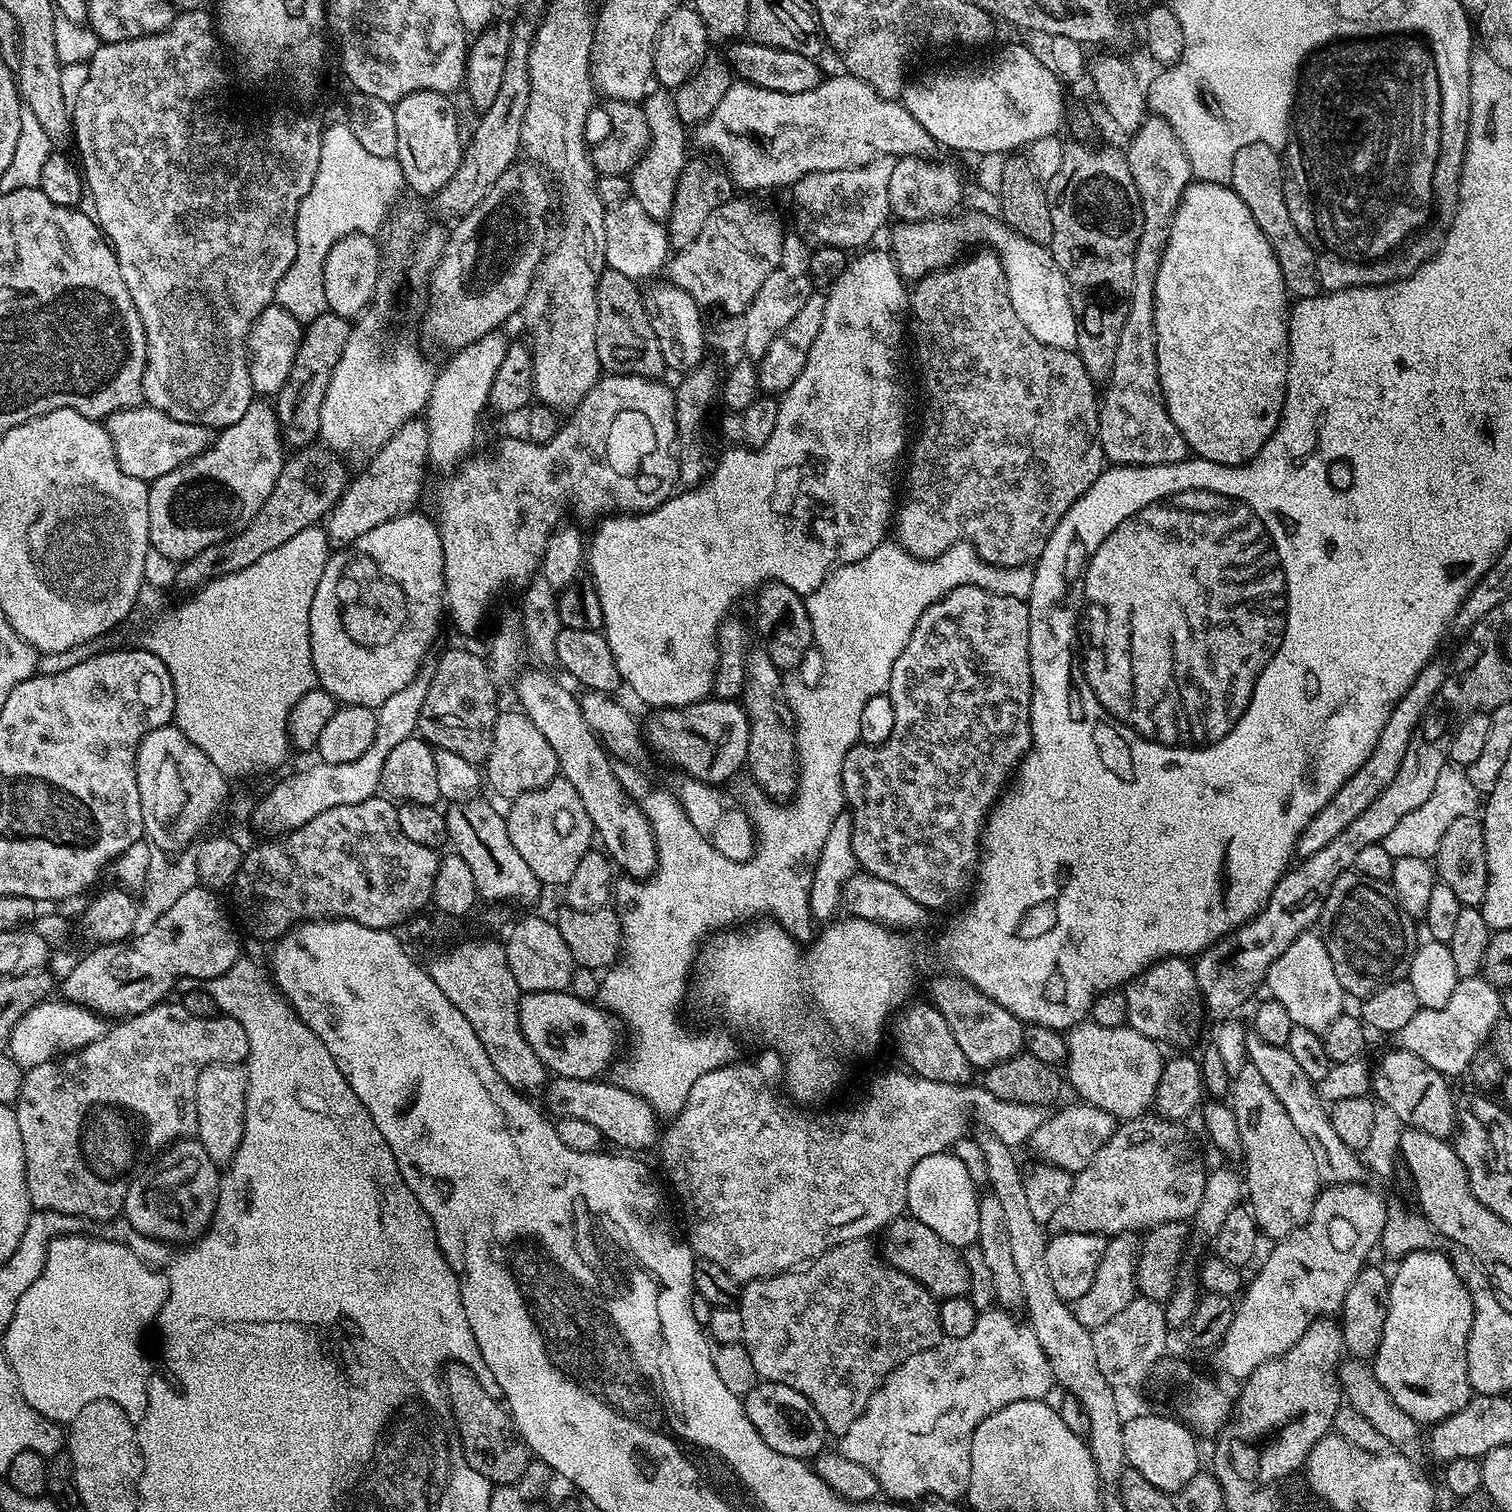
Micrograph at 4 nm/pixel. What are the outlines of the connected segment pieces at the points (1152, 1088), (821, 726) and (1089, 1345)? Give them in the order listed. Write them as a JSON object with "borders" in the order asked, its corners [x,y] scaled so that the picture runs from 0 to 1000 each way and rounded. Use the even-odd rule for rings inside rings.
{"borders":[[[[715,676],[705,683],[706,716],[706,714],[709,716],[716,729],[731,734],[739,741],[749,741],[763,732],[771,702],[771,699],[767,698],[767,693],[765,688],[743,677],[728,679]]],[[[585,358],[567,372],[551,376],[540,389],[534,392],[533,401],[537,423],[539,431],[542,431],[545,436],[545,448],[538,455],[532,455],[530,458],[522,457],[520,460],[525,477],[528,518],[532,522],[530,526],[537,525],[537,516],[548,515],[548,505],[557,505],[559,499],[569,489],[566,474],[570,475],[570,467],[573,467],[575,461],[587,458],[591,438],[601,426],[608,407],[628,390],[640,386],[651,389],[657,393],[665,393],[677,397],[683,390],[683,378],[675,374],[653,373],[640,358],[628,360],[624,365],[616,369],[603,368],[595,359]]],[[[649,748],[647,751],[646,755],[652,769],[653,782],[665,802],[664,810],[667,814],[669,831],[675,846],[675,860],[680,869],[679,875],[684,880],[684,884],[695,902],[698,915],[700,917],[702,916],[704,918],[702,919],[707,923],[713,925],[721,937],[718,954],[726,972],[743,969],[745,967],[743,939],[739,933],[739,921],[731,914],[724,900],[722,881],[710,872],[708,864],[700,858],[695,850],[691,831],[693,817],[692,815],[690,816],[691,813],[684,806],[681,797],[679,796],[677,777],[670,765],[671,763],[655,749]]]]}

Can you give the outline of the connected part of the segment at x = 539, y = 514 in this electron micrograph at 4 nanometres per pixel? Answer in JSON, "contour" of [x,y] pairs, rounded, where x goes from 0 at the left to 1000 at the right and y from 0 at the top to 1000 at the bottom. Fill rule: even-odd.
{"contour":[[[371,280],[368,285],[368,289],[366,290],[366,296],[368,295],[368,304],[362,304],[360,301],[362,300],[363,294],[354,294],[349,290],[345,290],[345,291],[333,291],[329,295],[328,299],[325,299],[323,302],[315,302],[312,300],[309,302],[298,313],[299,315],[296,317],[296,321],[294,323],[294,326],[291,328],[291,343],[290,341],[290,349],[291,351],[291,358],[292,358],[292,366],[294,367],[294,391],[295,392],[295,402],[298,405],[299,405],[299,410],[302,412],[302,415],[304,418],[315,418],[317,415],[317,412],[320,410],[320,407],[323,405],[323,401],[325,399],[325,396],[333,390],[335,386],[345,386],[345,388],[349,387],[350,384],[355,380],[356,376],[358,375],[358,370],[360,368],[360,364],[362,362],[362,356],[369,347],[374,343],[373,341],[373,325],[378,325],[381,328],[392,328],[392,333],[389,333],[386,336],[386,339],[389,341],[392,341],[394,339],[401,339],[403,337],[406,337],[410,335],[413,337],[428,337],[430,336],[435,336],[437,333],[439,333],[440,330],[445,327],[446,323],[448,322],[448,316],[440,316],[437,317],[435,315],[431,316],[430,319],[427,323],[421,323],[420,319],[417,317],[412,317],[412,315],[408,315],[406,313],[402,313],[401,312],[395,312],[394,311],[388,311],[387,308],[385,308],[381,305],[378,299],[378,283],[374,280]],[[407,327],[409,327],[411,330],[409,331]]]}

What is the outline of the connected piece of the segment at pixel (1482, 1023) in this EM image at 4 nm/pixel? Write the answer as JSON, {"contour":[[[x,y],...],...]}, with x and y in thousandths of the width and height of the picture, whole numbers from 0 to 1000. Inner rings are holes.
{"contour":[[[980,646],[966,646],[956,666],[941,667],[933,673],[925,683],[927,694],[939,699],[953,711],[968,711],[972,702],[978,696],[979,690],[984,688],[994,670],[993,655]]]}

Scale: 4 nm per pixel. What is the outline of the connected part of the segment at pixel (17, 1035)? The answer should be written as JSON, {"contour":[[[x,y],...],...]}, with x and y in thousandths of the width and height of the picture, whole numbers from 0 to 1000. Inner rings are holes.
{"contour":[[[32,660],[28,664],[22,665],[22,666],[11,677],[8,682],[8,685],[5,687],[5,695],[9,700],[9,702],[12,702],[14,706],[18,708],[31,701],[36,701],[42,699],[44,696],[51,696],[52,694],[56,693],[60,689],[67,687],[69,682],[69,673],[62,669],[60,667],[57,667],[54,664],[43,663],[40,660]]]}

